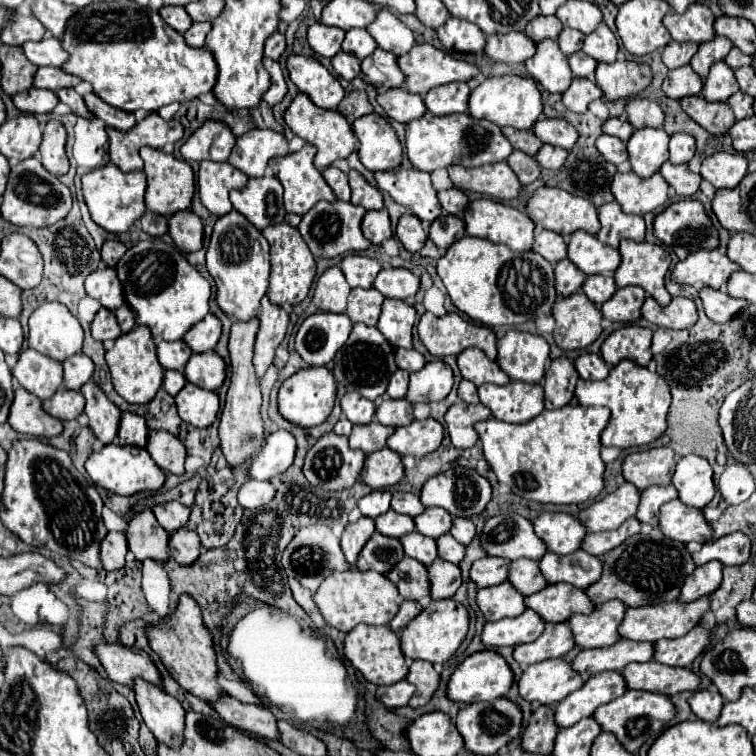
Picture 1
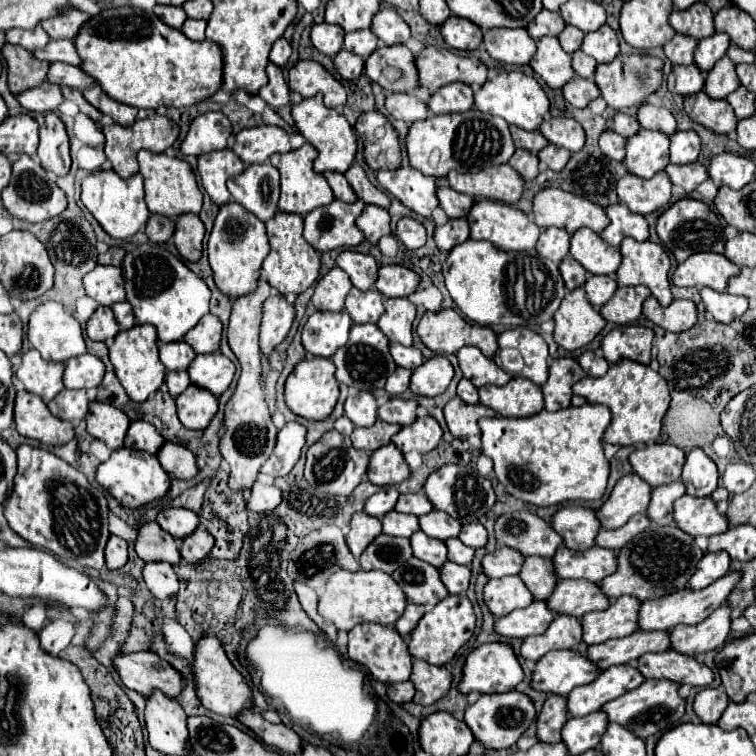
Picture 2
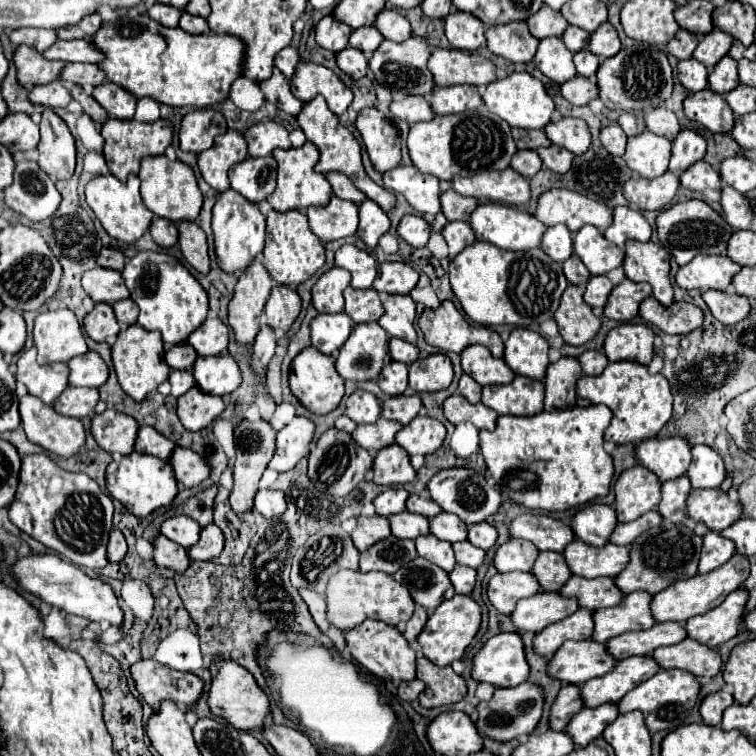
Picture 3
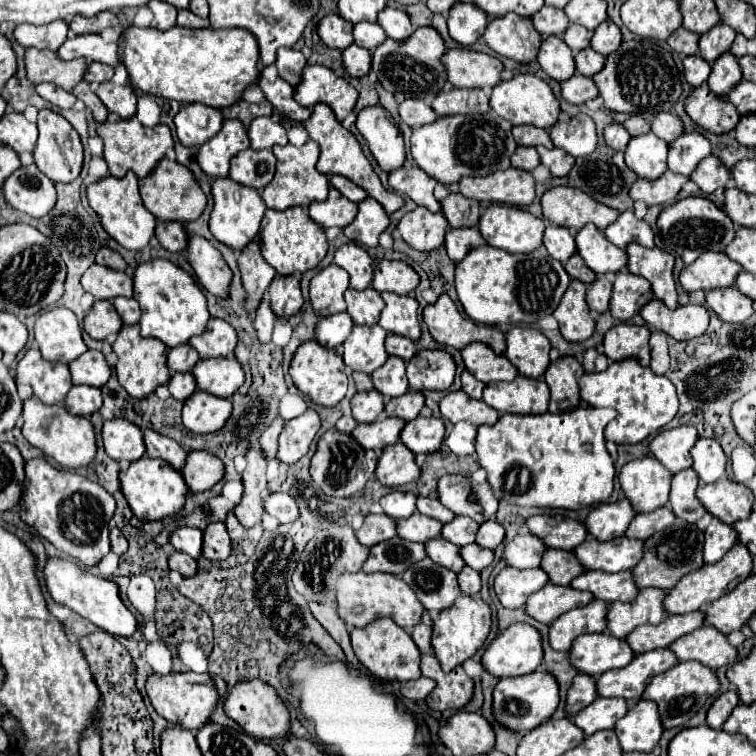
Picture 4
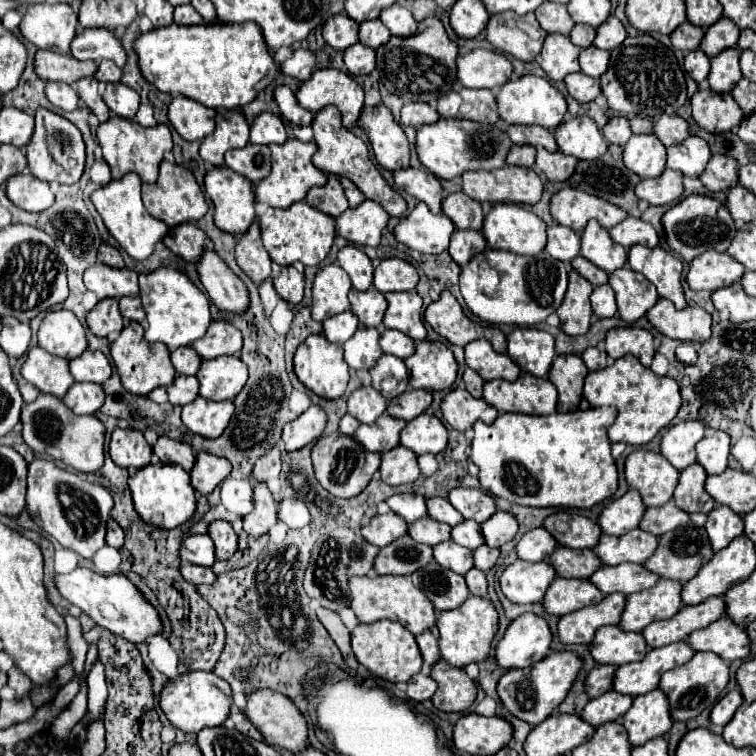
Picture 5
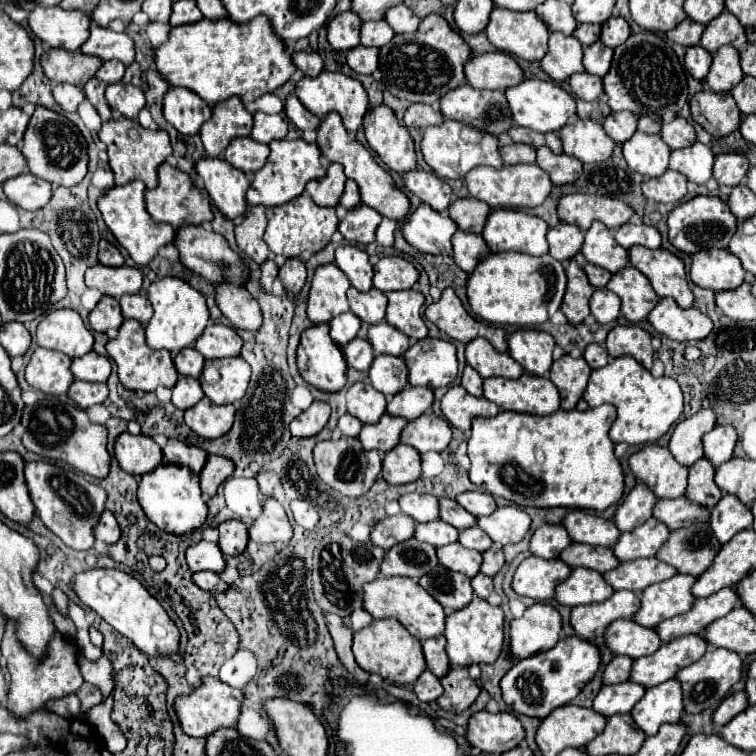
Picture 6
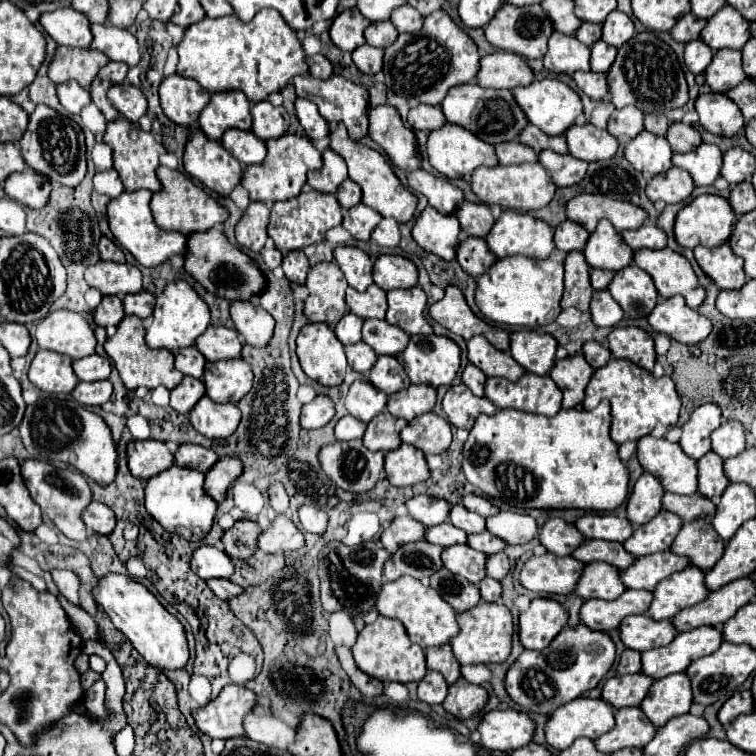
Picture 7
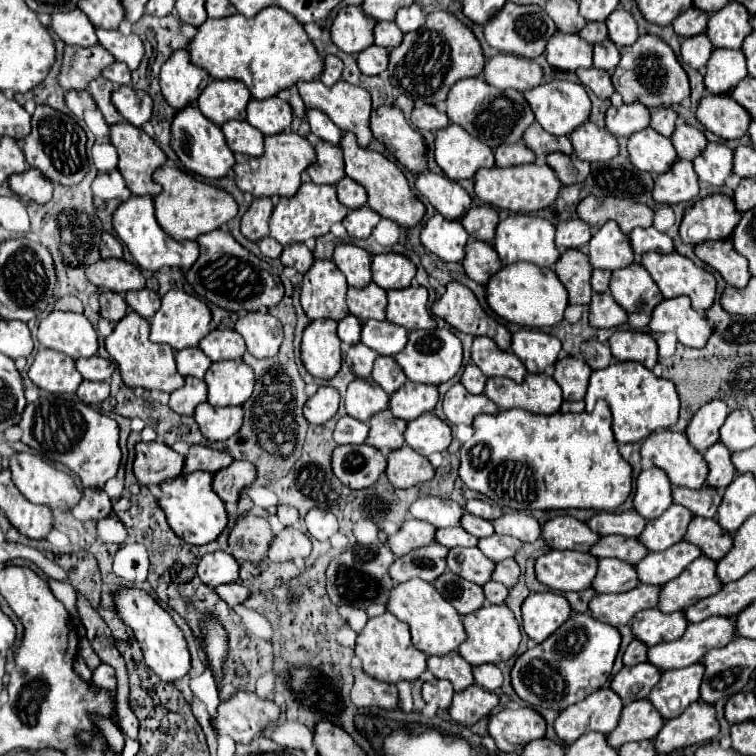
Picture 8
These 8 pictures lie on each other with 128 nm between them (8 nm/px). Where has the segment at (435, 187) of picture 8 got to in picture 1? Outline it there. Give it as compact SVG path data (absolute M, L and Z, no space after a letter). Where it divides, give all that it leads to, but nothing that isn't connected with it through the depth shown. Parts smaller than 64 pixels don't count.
M384 170L376 174L380 190L388 192L398 204L416 214L422 222L432 222L442 216L442 206L436 198L436 190L430 182L430 174L420 170Z

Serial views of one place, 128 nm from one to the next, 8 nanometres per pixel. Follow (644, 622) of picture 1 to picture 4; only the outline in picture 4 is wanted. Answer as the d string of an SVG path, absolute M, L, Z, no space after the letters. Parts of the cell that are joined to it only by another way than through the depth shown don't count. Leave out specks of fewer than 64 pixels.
M734 544L734 548L730 548L730 552L726 552L726 556L718 564L706 564L698 572L690 572L690 576L682 578L674 588L670 588L670 592L664 598L664 610L666 614L688 614L702 610L710 602L718 600L720 596L728 594L734 586L744 582L750 576L750 572L752 556L746 552L746 548L742 548L742 544Z

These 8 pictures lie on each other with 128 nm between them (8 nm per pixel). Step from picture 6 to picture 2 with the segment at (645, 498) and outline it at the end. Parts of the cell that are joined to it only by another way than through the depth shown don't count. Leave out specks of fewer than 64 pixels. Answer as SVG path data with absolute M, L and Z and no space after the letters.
M568 506L552 516L550 526L562 536L570 550L586 550L594 546L594 536L600 530L598 518L592 510L582 506Z

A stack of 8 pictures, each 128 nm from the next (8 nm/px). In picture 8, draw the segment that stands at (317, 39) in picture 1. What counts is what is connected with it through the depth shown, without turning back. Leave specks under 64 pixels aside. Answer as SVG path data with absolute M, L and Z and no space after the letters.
M344 6L344 8L340 8L340 12L334 18L334 24L330 28L330 34L334 34L332 40L334 40L334 44L342 52L346 52L346 54L358 54L362 48L368 48L370 44L374 44L374 36L372 36L374 24L376 22L370 16L366 16L360 6Z

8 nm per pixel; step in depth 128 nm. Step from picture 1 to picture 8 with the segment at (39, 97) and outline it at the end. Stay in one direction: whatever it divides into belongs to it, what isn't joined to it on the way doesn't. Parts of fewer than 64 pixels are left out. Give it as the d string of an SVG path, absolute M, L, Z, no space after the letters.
M68 90L66 94L64 94L64 100L66 100L66 106L78 116L78 118L82 118L82 112L86 110L86 108L96 108L96 104L94 104L94 98L86 92L86 90Z

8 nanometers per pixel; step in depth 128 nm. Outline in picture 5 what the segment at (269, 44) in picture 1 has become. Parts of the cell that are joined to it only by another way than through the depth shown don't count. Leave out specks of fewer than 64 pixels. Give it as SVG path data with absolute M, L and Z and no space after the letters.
M294 50L292 56L280 64L280 72L304 82L312 76L314 66L316 66L316 58L310 50Z

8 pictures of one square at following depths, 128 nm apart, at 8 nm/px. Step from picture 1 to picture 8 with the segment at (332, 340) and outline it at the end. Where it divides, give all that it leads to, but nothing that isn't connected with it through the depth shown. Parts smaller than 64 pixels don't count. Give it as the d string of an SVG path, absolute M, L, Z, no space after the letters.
M348 314L338 322L338 338L342 340L344 346L354 346L360 342L360 332L362 332L362 322Z

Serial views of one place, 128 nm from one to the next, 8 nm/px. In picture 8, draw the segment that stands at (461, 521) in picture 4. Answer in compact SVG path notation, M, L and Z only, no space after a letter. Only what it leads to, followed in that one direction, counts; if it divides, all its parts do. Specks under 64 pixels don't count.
M492 534L488 538L480 538L478 540L478 548L494 562L504 560L504 558L512 558L520 548L522 542L518 538L510 538L510 536L500 536L500 534Z

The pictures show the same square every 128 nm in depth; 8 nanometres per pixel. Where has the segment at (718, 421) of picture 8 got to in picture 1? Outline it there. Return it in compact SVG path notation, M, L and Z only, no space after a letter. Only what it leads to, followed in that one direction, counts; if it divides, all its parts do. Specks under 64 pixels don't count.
M648 448L626 456L622 464L622 476L638 490L644 490L654 484L666 486L670 484L670 476L674 474L674 464L676 456L670 448Z

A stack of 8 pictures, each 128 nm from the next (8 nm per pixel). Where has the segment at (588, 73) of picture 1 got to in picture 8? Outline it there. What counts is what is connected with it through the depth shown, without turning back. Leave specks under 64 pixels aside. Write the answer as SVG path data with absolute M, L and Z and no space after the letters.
M604 40L602 44L594 44L594 68L614 70L618 66L618 60L620 60L620 52L610 40Z

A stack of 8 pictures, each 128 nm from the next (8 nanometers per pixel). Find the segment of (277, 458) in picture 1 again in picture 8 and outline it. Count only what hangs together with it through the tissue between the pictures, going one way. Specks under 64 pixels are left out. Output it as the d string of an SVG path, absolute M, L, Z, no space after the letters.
M322 386L312 398L308 398L304 406L304 418L310 424L324 424L336 414L338 402L340 402L340 394L330 386Z

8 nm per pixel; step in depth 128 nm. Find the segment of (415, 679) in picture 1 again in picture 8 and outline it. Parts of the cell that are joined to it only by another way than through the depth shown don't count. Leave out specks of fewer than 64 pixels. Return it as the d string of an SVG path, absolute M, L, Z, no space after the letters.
M472 684L466 690L454 694L448 712L454 722L462 726L472 726L480 718L490 716L496 710L496 706L498 706L498 696L494 692L488 692Z

